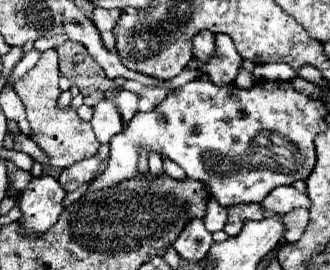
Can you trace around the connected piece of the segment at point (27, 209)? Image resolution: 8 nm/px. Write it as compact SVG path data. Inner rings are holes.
M53 176L33 178L29 188L19 194L19 208L23 216L19 218L19 232L23 236L29 234L45 234L53 224L57 224L59 214L63 212L65 190Z

